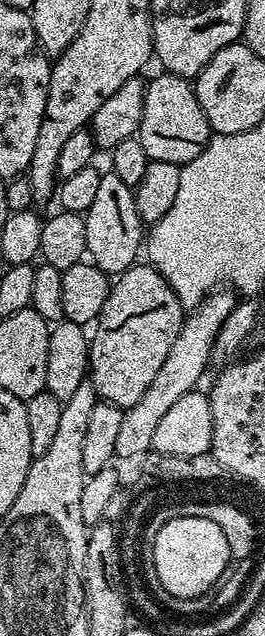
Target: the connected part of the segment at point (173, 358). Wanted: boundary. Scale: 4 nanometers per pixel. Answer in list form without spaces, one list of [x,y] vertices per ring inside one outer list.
[[[218,288],[186,317],[179,336],[175,336],[175,344],[171,344],[171,352],[167,352],[167,360],[163,360],[163,368],[159,368],[155,380],[151,380],[151,388],[143,392],[139,404],[125,410],[123,424],[119,428],[119,437],[115,440],[115,455],[118,459],[136,458],[137,460],[153,450],[153,437],[159,420],[163,420],[164,414],[181,397],[187,396],[187,392],[202,385],[201,377],[204,376],[205,369],[211,366],[213,345],[219,336],[219,328],[223,328],[223,320],[231,316],[238,301],[238,295],[232,289]]]

